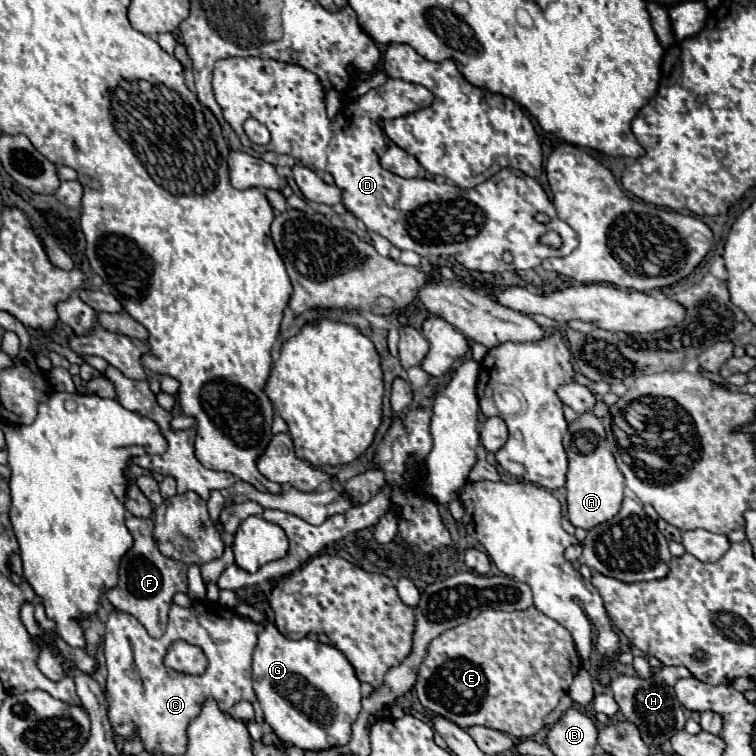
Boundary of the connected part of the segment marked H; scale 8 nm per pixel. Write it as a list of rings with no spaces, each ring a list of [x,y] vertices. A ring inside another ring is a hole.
[[[663,667],[663,669],[655,669],[655,677],[651,681],[643,681],[639,677],[629,677],[629,675],[617,675],[611,683],[611,691],[613,697],[619,705],[619,711],[623,713],[623,717],[637,725],[637,729],[641,731],[641,739],[645,739],[645,745],[649,749],[665,749],[669,751],[669,739],[681,731],[685,727],[685,713],[681,703],[675,697],[673,685],[677,679],[681,677],[691,677],[691,673],[685,667]]]

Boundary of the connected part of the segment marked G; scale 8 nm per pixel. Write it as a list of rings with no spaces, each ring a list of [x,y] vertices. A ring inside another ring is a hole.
[[[237,605],[235,611],[263,625],[259,643],[253,653],[253,689],[263,709],[265,723],[273,729],[279,741],[301,751],[325,751],[345,745],[351,739],[351,723],[361,711],[361,683],[355,679],[355,671],[347,657],[337,647],[323,645],[307,637],[301,641],[285,639],[273,623],[265,625],[265,615],[255,607]],[[307,685],[323,693],[315,697],[327,697],[327,701],[335,705],[335,713],[327,711],[327,717],[317,717],[315,697],[313,693],[305,693]]]

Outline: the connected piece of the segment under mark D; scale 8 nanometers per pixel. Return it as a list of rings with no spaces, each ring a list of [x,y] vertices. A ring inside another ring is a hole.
[[[233,57],[221,59],[221,61],[215,63],[213,93],[215,93],[217,103],[223,109],[225,121],[233,127],[233,131],[237,133],[241,143],[245,147],[251,147],[251,149],[259,151],[259,153],[263,153],[263,151],[285,153],[285,155],[291,155],[297,163],[301,163],[305,167],[311,167],[313,171],[331,173],[333,179],[335,179],[335,185],[343,191],[343,205],[347,207],[347,211],[351,211],[357,219],[361,219],[369,231],[387,237],[391,245],[395,245],[399,249],[415,251],[421,257],[451,255],[465,269],[485,271],[485,273],[501,273],[501,271],[507,271],[507,269],[513,269],[513,271],[533,269],[533,267],[541,265],[543,259],[565,257],[577,247],[577,233],[557,217],[557,211],[555,211],[553,203],[549,201],[549,197],[545,195],[545,191],[541,189],[541,185],[533,177],[529,177],[521,171],[501,169],[495,177],[491,177],[489,181],[485,181],[477,187],[461,189],[461,187],[449,185],[449,183],[439,185],[439,183],[429,181],[429,179],[403,179],[403,177],[393,175],[391,171],[387,171],[379,165],[379,157],[375,153],[373,143],[385,143],[381,123],[385,119],[411,115],[411,113],[419,111],[421,107],[429,107],[429,103],[433,103],[433,93],[427,87],[415,85],[415,83],[405,83],[401,79],[387,79],[387,83],[383,87],[371,89],[367,95],[355,97],[355,101],[353,99],[343,99],[341,109],[339,109],[339,113],[333,121],[327,117],[325,89],[323,89],[321,81],[317,79],[315,73],[299,71],[299,87],[275,87],[273,91],[275,91],[275,95],[273,95],[275,107],[251,107],[249,101],[247,101],[247,105],[243,105],[241,103],[241,87],[233,87]],[[247,117],[257,119],[259,123],[263,123],[269,129],[269,133],[271,133],[269,145],[253,145],[245,137],[243,121]],[[539,211],[547,213],[551,217],[549,225],[539,225],[535,221],[535,213],[539,213]],[[547,231],[555,231],[565,241],[565,249],[545,249],[545,245],[541,243],[541,237]],[[503,251],[513,253],[513,265],[503,263],[503,259],[501,259]]]

